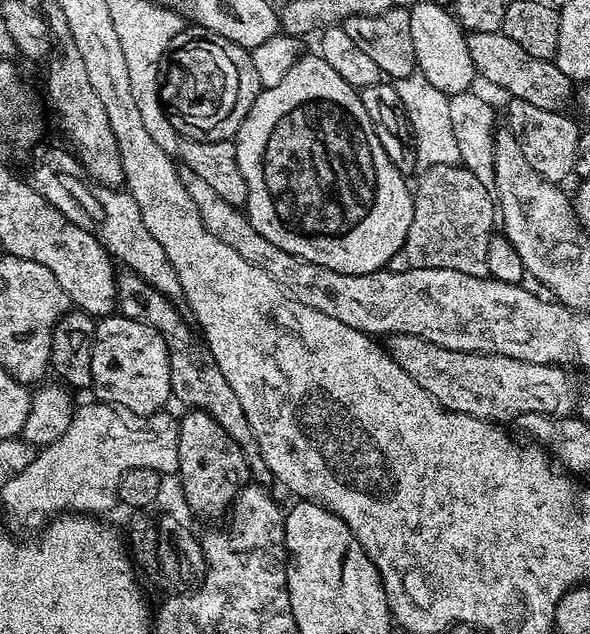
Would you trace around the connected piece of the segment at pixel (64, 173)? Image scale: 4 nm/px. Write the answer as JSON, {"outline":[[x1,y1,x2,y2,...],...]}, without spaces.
{"outline":[[36,145,30,155,31,171,25,174,25,178,31,183,31,187,69,222,95,237,114,261,123,263,120,265,141,276,170,302,182,303,181,280,177,280,177,271,173,264,169,264,165,248,161,248,161,244,157,244,157,239,149,233,149,228,145,228,145,220,141,220,141,208,137,208,137,200,133,200,133,196,126,190,101,186,92,180,70,149,43,145]]}

